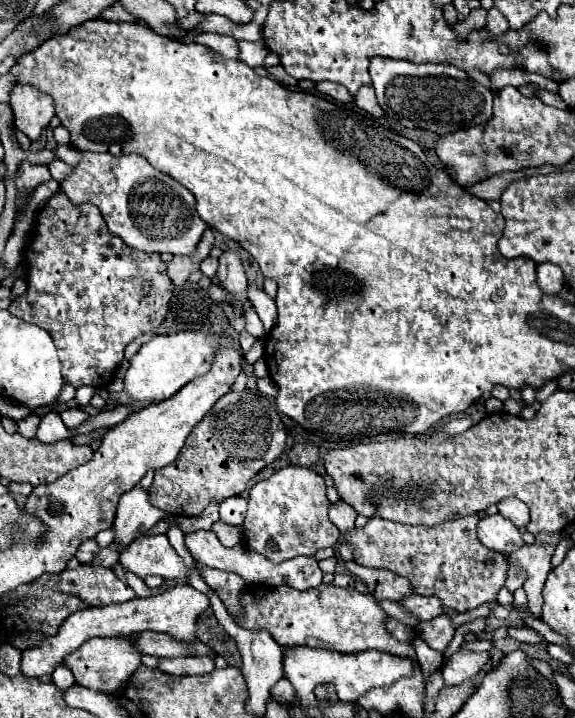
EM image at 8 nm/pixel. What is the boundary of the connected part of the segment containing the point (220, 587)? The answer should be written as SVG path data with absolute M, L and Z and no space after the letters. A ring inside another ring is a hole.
M198 564L198 566L202 568L204 582L220 596L226 610L236 620L236 616L240 616L240 612L242 612L242 608L240 608L240 592L244 590L246 582L242 578L234 576L232 572L220 572L220 570L208 568L204 564Z

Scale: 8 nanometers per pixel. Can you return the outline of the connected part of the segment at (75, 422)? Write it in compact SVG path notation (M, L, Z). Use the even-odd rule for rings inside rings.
M69 408L63 411L60 416L64 424L71 430L75 430L89 418L89 415L80 408Z

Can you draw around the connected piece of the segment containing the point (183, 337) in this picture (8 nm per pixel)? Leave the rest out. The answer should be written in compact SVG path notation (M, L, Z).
M178 332L172 336L154 336L132 358L124 376L124 392L134 402L162 402L172 398L190 380L206 374L214 358L216 338L202 332Z

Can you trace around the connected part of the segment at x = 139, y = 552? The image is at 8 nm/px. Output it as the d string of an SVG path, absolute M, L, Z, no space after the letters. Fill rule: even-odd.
M164 534L136 538L130 546L126 546L122 550L120 564L124 568L128 568L130 572L134 572L136 576L140 576L140 578L146 578L146 576L154 574L154 576L162 576L164 580L182 580L182 582L188 582L188 568L186 568L184 560L178 556L178 552L172 548L172 544L168 542L168 538Z

